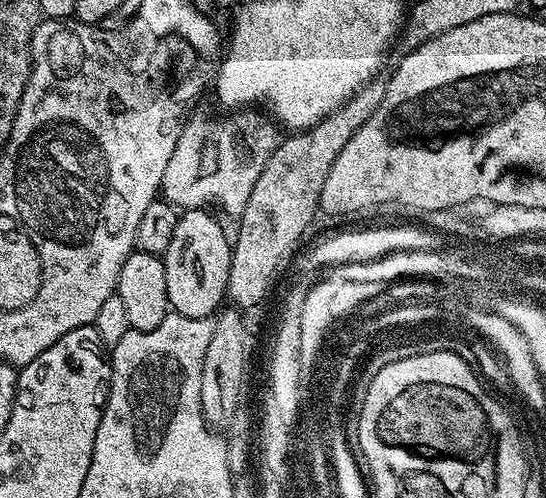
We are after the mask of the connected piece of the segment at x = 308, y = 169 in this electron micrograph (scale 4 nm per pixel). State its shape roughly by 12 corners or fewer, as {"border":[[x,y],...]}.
{"border":[[374,79],[267,159],[232,242],[230,286],[294,260],[323,183],[381,109]]}

